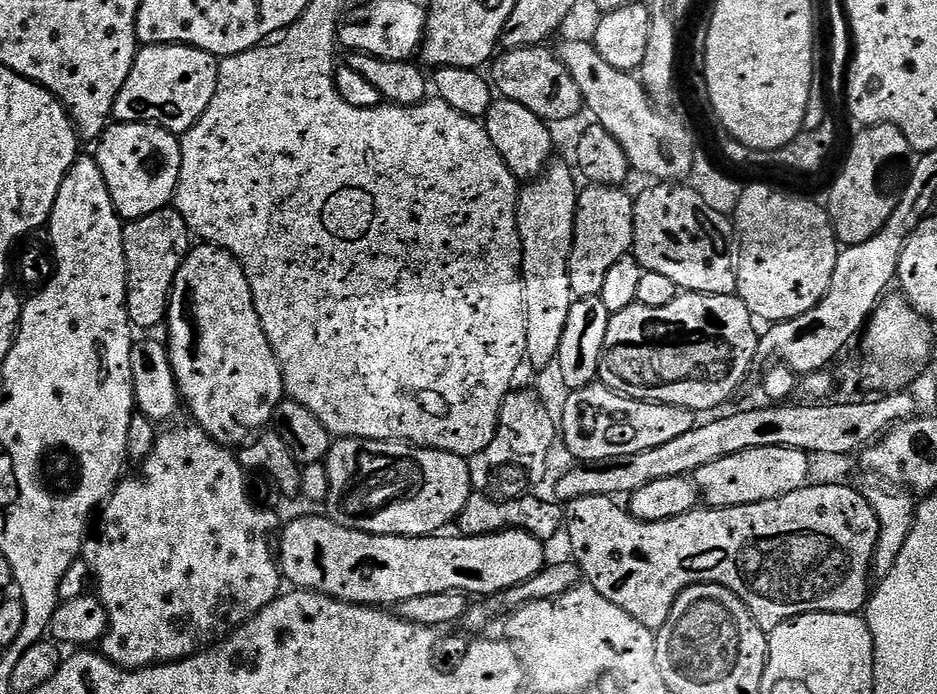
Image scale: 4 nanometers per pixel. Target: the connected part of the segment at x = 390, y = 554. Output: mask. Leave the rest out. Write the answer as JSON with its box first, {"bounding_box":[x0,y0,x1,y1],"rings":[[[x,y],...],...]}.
{"bounding_box":[278,515,546,606],"rings":[[[327,515],[320,516],[304,516],[301,520],[292,520],[279,533],[280,544],[278,540],[278,563],[285,581],[288,580],[293,589],[303,590],[306,592],[321,592],[323,596],[331,596],[333,600],[343,600],[345,604],[362,604],[365,606],[395,606],[402,603],[403,600],[421,597],[428,594],[442,594],[443,592],[457,592],[471,594],[476,596],[492,596],[502,594],[508,588],[518,586],[522,582],[526,582],[530,578],[534,578],[534,574],[538,574],[546,566],[544,560],[545,541],[539,540],[528,532],[523,532],[520,528],[508,528],[502,532],[491,533],[489,536],[482,537],[466,537],[459,534],[437,534],[435,536],[375,536],[369,532],[359,532],[353,528],[347,528],[341,524],[335,524],[333,520],[329,520]]]}

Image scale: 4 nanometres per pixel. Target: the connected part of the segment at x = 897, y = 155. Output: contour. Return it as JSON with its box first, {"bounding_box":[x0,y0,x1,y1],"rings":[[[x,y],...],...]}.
{"bounding_box":[826,124,912,245],"rings":[[[874,124],[860,130],[844,160],[840,177],[832,184],[832,193],[826,203],[826,211],[832,217],[832,227],[836,229],[836,239],[841,245],[866,242],[866,238],[874,235],[886,218],[890,218],[906,183],[906,169],[910,164],[908,156],[912,155],[910,142],[906,142],[902,130],[894,126]]]}

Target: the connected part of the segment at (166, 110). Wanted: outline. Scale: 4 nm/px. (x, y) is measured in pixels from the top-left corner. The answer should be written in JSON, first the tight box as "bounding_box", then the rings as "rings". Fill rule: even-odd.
{"bounding_box":[113,44,218,134],"rings":[[[149,44],[136,53],[136,61],[114,102],[113,117],[121,124],[153,124],[173,134],[188,132],[206,114],[210,98],[214,98],[218,86],[217,57],[209,52],[191,48],[189,44]]]}

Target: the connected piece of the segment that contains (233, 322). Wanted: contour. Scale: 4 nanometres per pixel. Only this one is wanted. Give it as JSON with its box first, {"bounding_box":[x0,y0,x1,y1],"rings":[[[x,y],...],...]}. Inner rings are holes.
{"bounding_box":[166,242,286,446],"rings":[[[200,242],[197,245],[182,262],[178,278],[174,278],[166,321],[168,357],[183,407],[186,410],[188,407],[188,412],[192,415],[189,417],[211,440],[225,446],[240,446],[253,434],[271,425],[274,410],[286,396],[284,375],[266,338],[266,330],[262,330],[250,282],[240,261],[216,244]]]}

